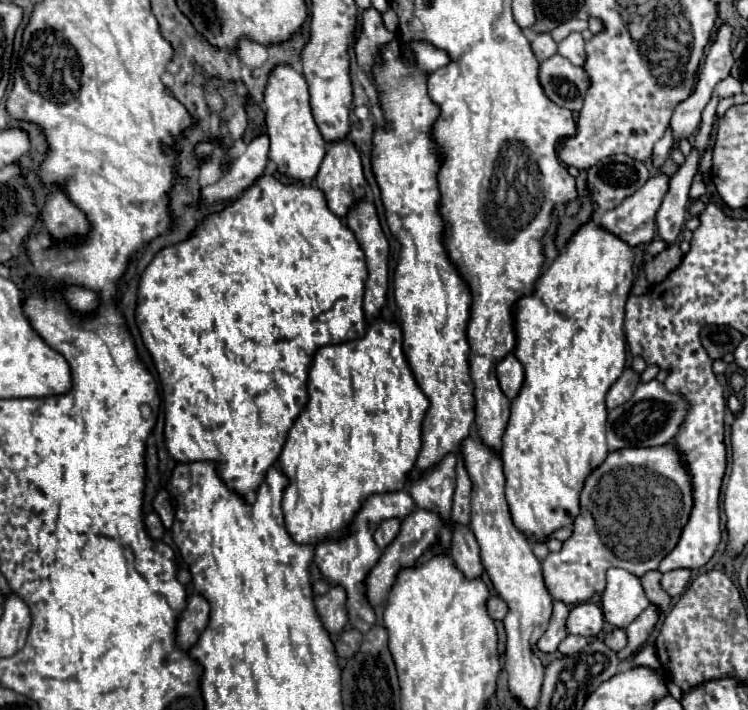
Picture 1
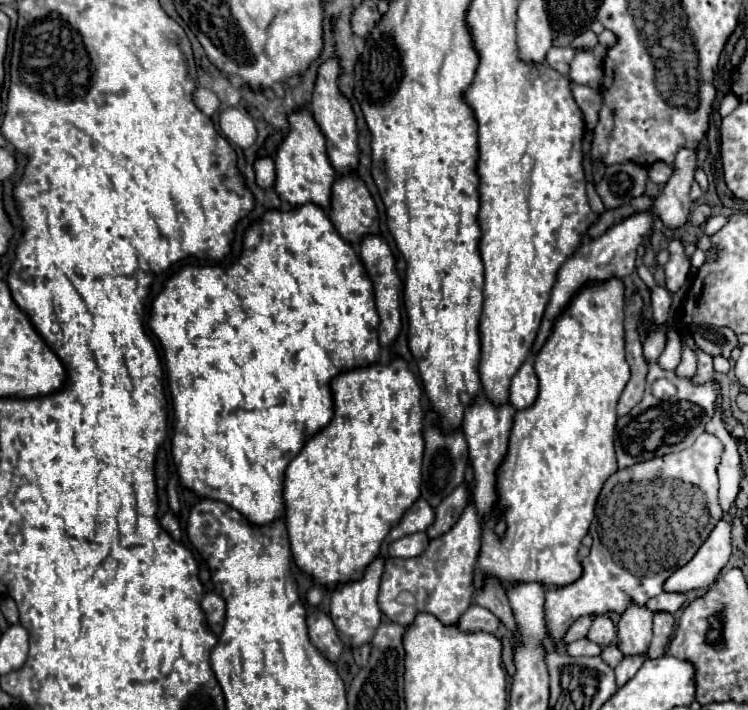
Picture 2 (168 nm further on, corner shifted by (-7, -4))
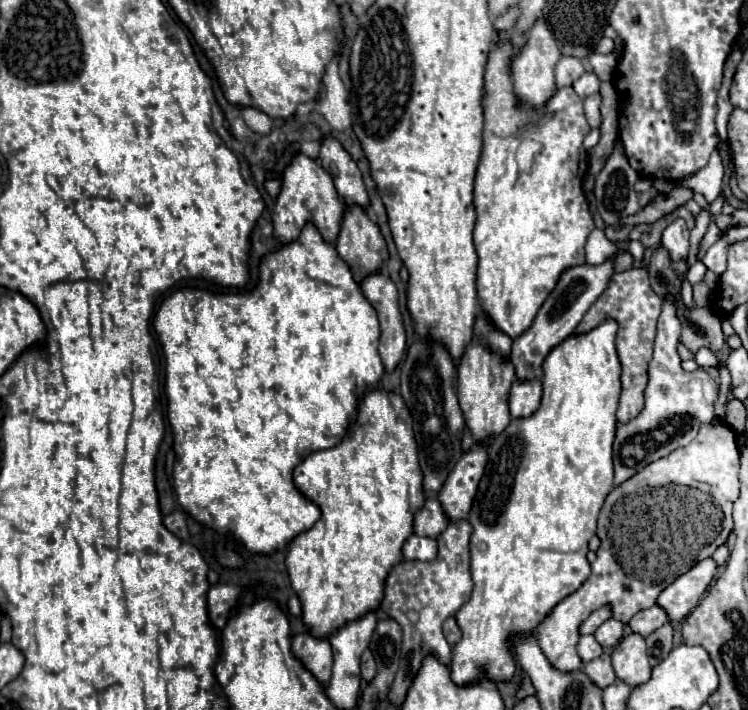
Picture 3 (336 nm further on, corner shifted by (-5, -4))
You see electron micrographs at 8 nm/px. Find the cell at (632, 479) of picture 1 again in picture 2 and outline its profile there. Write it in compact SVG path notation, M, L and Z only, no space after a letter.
M704 432L690 448L682 452L638 462L630 468L614 472L606 480L596 502L596 518L590 528L592 548L590 554L582 558L584 568L582 576L572 584L546 588L548 632L556 640L560 654L566 654L562 636L576 618L598 616L606 612L622 614L630 600L634 600L636 604L646 604L652 596L658 596L658 592L662 592L662 584L672 572L676 572L680 566L692 560L700 544L708 538L708 534L722 516L722 510L718 506L718 476L716 476L720 454L722 454L720 440Z

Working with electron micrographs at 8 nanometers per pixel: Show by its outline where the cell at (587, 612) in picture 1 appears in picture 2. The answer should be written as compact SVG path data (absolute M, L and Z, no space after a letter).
M594 616L590 632L588 632L586 638L590 642L600 644L600 646L608 646L616 638L616 626L608 616Z

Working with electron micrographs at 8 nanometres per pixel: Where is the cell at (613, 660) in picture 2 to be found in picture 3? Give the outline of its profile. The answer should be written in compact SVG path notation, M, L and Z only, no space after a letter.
M606 652L600 658L584 664L584 672L600 688L606 688L616 680L616 674L614 674L612 664L610 664L610 654L606 654Z

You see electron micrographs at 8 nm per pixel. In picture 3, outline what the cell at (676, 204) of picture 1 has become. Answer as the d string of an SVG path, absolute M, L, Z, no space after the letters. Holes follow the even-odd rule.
M670 298L664 300L664 310L660 314L658 320L658 334L656 334L656 344L654 344L654 358L650 362L648 368L648 386L646 386L646 406L644 410L628 424L620 424L616 430L616 440L614 440L614 486L620 486L624 480L632 478L636 472L640 472L640 468L648 466L654 460L660 460L664 456L668 456L672 450L688 446L694 436L698 434L700 426L710 422L716 414L714 414L714 404L718 400L718 384L700 368L696 372L686 372L680 366L680 356L678 356L678 340L680 338L680 322L676 318L676 308L674 302ZM664 426L668 426L668 430L662 430ZM662 430L662 434L666 434L664 440L660 442L640 442L642 446L642 454L644 456L630 456L630 452L626 450L634 450L636 440L632 440L634 436L652 436L654 432Z

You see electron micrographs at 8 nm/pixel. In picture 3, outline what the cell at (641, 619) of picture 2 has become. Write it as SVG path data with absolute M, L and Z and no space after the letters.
M628 634L612 652L612 668L630 688L636 688L650 680L650 664L646 656L646 642L638 634Z

